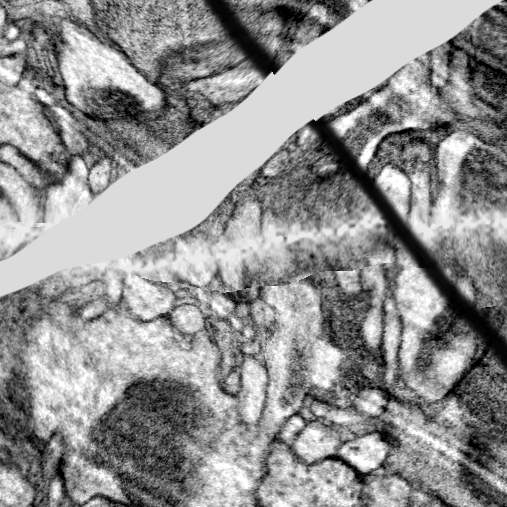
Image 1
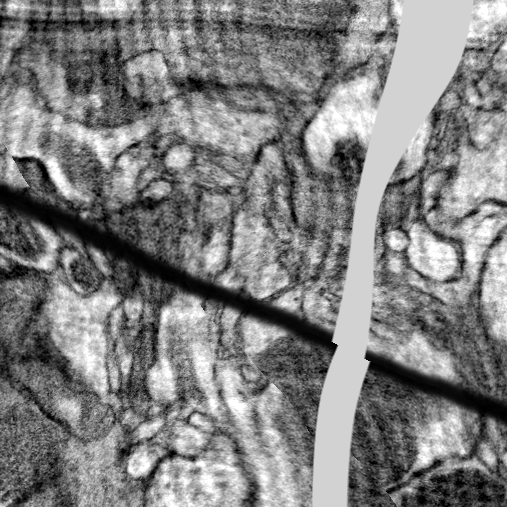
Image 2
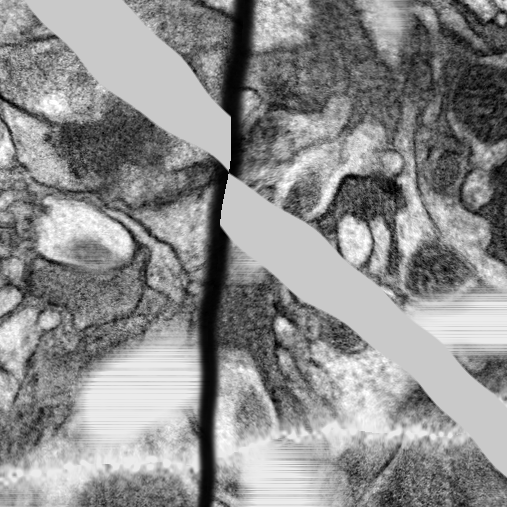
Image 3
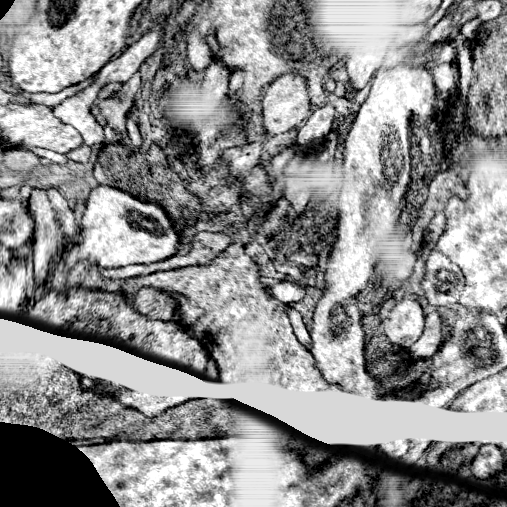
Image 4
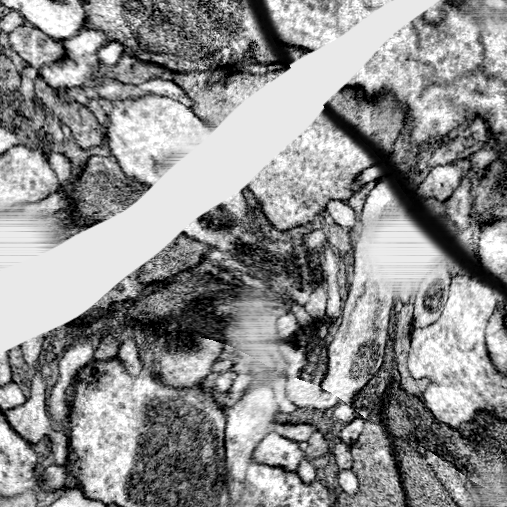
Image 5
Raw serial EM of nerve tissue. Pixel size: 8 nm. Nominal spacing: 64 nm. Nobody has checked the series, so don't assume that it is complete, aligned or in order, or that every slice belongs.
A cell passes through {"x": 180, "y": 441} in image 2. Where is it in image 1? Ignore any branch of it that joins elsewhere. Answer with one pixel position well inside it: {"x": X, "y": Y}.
{"x": 319, "y": 442}

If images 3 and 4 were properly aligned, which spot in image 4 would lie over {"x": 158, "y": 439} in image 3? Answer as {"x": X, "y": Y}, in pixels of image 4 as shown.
{"x": 280, "y": 93}

